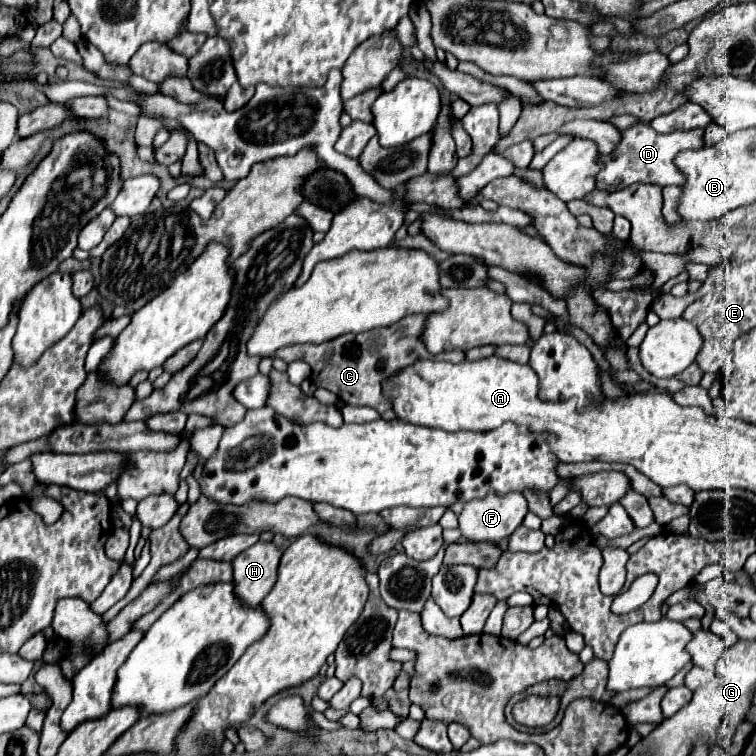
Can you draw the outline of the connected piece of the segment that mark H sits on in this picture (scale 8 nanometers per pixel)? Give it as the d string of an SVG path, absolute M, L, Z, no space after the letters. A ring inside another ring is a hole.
M258 542L256 546L240 552L232 560L234 568L234 594L240 604L256 608L276 582L276 568L282 552L272 542Z

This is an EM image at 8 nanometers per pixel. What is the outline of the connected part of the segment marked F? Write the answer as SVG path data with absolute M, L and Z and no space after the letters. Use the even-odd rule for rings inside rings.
M518 492L470 500L460 512L460 530L468 540L502 540L512 534L528 514L528 502Z

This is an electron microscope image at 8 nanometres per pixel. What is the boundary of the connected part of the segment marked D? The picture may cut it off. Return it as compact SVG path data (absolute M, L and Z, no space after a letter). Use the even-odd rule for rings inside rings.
M636 124L628 130L624 130L624 140L620 142L620 148L612 152L612 156L604 156L604 168L598 172L596 188L600 190L620 190L634 182L650 182L658 186L670 186L670 184L684 184L686 176L678 170L674 164L674 158L682 150L700 150L704 148L704 130L694 128L686 132L672 132L672 134L656 134L652 132L650 124Z

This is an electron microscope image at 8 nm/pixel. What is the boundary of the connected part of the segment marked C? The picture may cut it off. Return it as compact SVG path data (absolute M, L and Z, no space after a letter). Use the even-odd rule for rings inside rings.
M412 314L404 316L396 324L388 328L374 328L362 334L346 334L336 340L324 342L324 344L296 344L280 348L274 358L280 358L284 362L292 360L304 360L312 368L312 384L318 388L326 388L334 392L338 398L342 398L350 406L370 406L384 414L390 408L390 402L382 396L382 380L388 378L388 374L414 364L418 358L430 358L430 360L448 360L448 362L462 362L462 352L444 352L440 356L432 356L424 344L424 326L426 326L426 314Z

